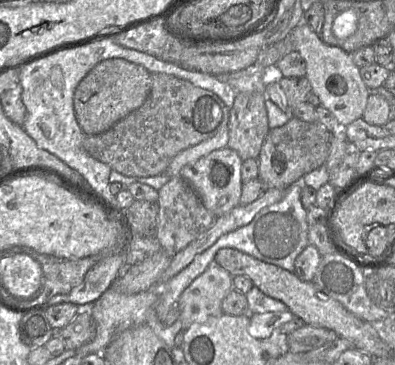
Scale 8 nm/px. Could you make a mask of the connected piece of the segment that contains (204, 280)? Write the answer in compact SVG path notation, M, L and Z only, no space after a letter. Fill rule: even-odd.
M216 263L211 264L182 292L178 304L183 329L223 314L222 301L233 289L233 276Z

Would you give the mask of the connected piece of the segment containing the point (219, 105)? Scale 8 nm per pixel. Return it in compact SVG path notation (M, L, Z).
M151 74L151 80L150 94L140 108L101 134L83 133L83 149L125 176L160 175L181 151L212 138L228 125L230 110L213 92L168 74Z

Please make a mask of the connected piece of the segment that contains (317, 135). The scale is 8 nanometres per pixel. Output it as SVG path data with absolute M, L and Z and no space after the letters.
M291 117L283 126L270 129L261 148L258 178L266 189L287 189L301 182L307 173L324 166L328 159L333 134L318 122L309 123Z

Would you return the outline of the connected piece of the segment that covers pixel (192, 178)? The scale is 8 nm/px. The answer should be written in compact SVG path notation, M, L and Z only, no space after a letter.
M225 147L214 150L197 161L187 164L181 169L180 175L195 189L203 205L215 217L219 217L240 204L243 186L242 164L243 160L238 153L229 147Z

